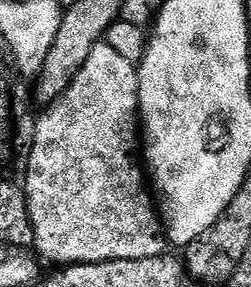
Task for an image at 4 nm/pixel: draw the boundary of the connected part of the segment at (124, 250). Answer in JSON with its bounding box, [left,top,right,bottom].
[24,42,166,265]

